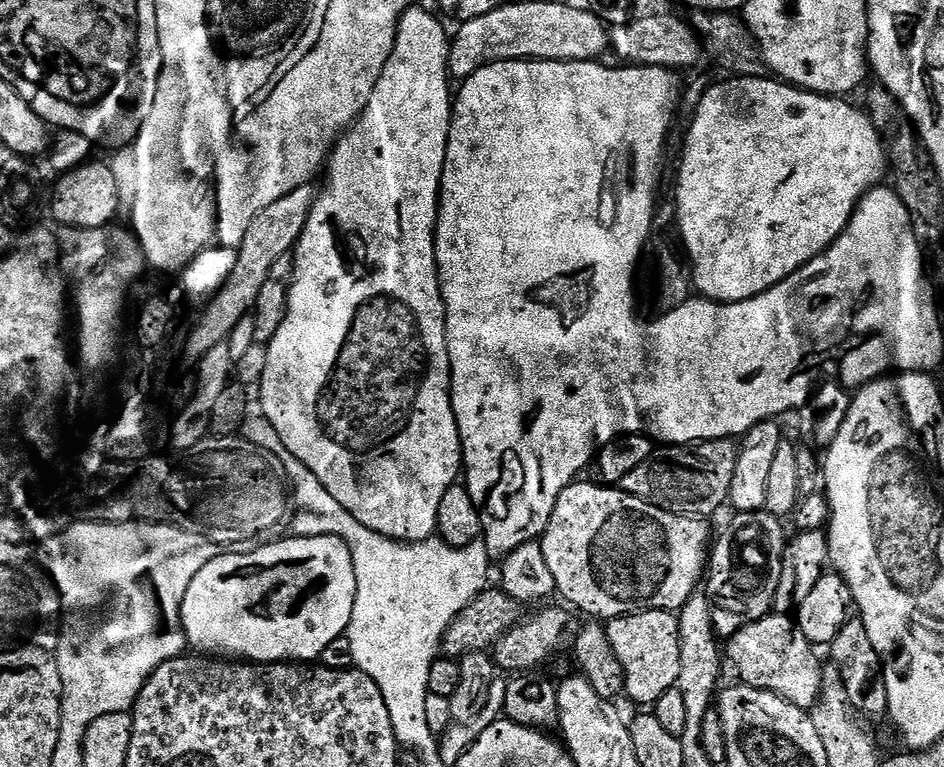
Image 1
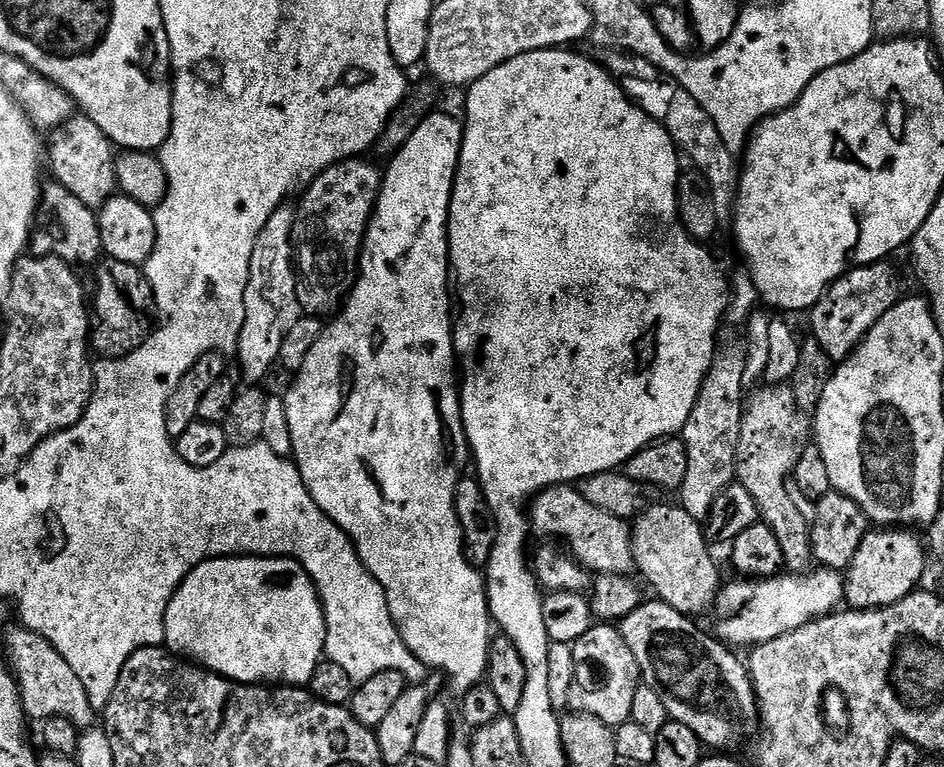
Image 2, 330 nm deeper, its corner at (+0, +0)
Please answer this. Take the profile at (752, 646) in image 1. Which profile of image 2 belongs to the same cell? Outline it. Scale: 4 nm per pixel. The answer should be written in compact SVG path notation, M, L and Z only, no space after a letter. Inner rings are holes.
M656 502L637 515L632 528L632 553L636 559L635 571L648 579L659 599L665 600L674 610L692 618L695 612L713 607L716 593L722 587L720 568L712 557L709 541L701 521L690 518L679 503Z

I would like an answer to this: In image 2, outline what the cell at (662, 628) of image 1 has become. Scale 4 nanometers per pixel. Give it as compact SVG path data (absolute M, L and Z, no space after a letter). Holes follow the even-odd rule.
M612 622L593 623L592 628L572 645L572 653L574 682L570 686L568 708L613 726L631 721L630 705L634 703L634 690L641 684L642 677L634 650L626 646L626 638L622 638L619 627Z

